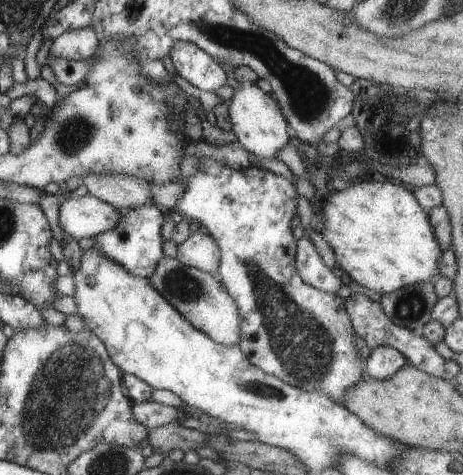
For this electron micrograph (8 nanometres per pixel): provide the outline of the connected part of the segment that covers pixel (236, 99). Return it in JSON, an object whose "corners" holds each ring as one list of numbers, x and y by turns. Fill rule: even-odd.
{"corners":[[243,82,234,90,228,103,231,132,247,154,256,155,258,159,276,159,282,147,293,142,286,133,287,124,276,101,271,94,261,91,256,84]]}

